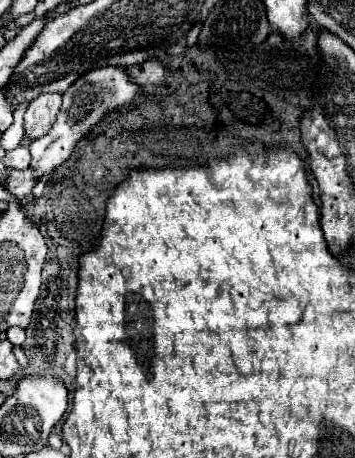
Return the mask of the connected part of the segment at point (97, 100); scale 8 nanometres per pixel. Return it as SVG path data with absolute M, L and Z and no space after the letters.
M104 66L104 68L96 68L96 70L82 74L64 92L64 102L60 106L60 112L58 112L56 122L50 128L50 132L30 144L30 154L32 154L30 166L38 172L38 176L52 172L56 166L60 166L62 162L66 162L72 156L78 142L96 124L100 124L108 112L112 112L124 104L132 104L140 92L142 92L142 86L132 82L128 76L128 70L122 66Z

